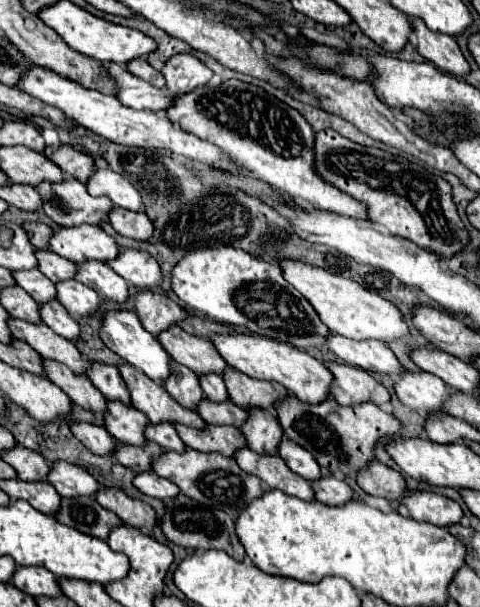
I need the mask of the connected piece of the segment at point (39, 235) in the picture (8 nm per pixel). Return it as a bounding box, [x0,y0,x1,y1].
[23,221,53,249]

